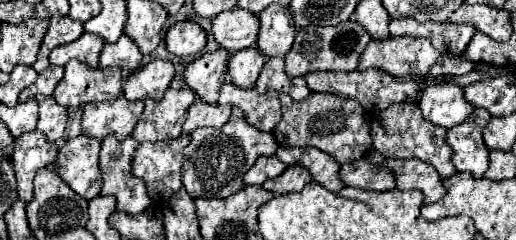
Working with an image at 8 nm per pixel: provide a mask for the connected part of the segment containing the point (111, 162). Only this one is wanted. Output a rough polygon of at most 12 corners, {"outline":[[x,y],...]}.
{"outline":[[108,135],[100,149],[102,193],[138,215],[150,205],[144,181],[132,175],[138,143]]}

